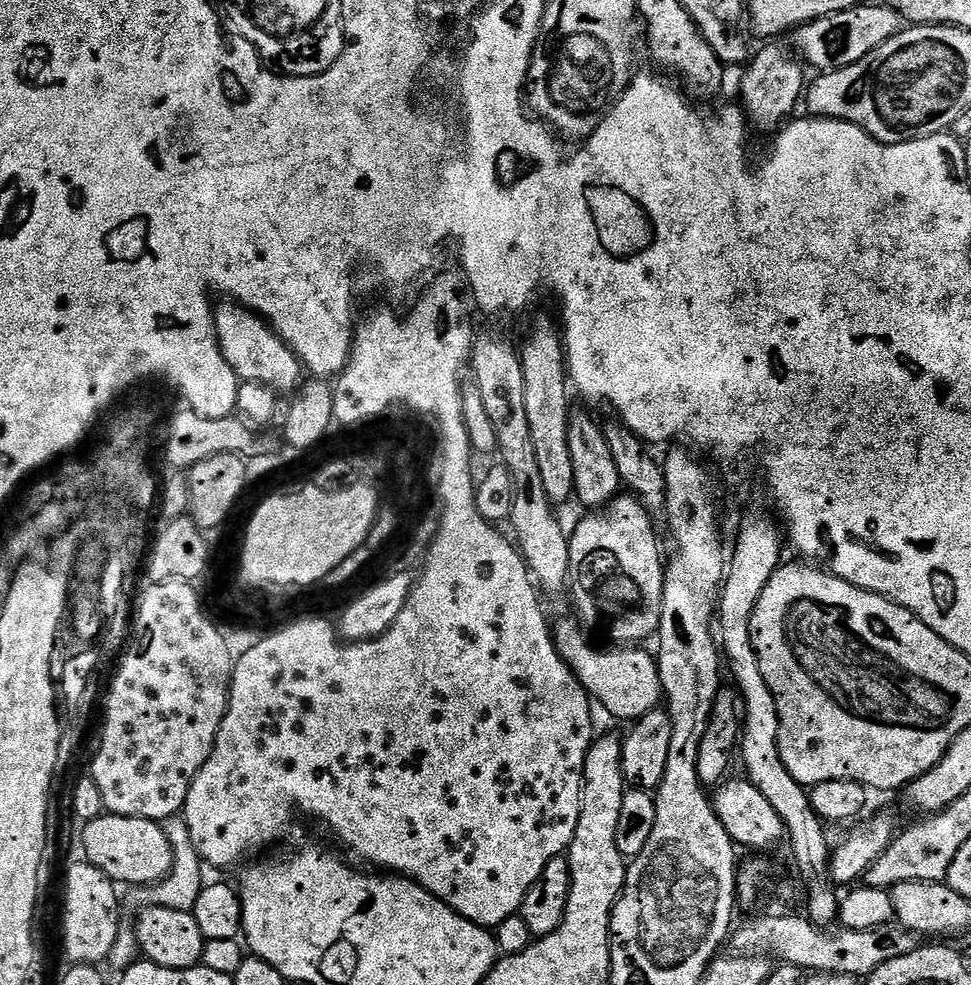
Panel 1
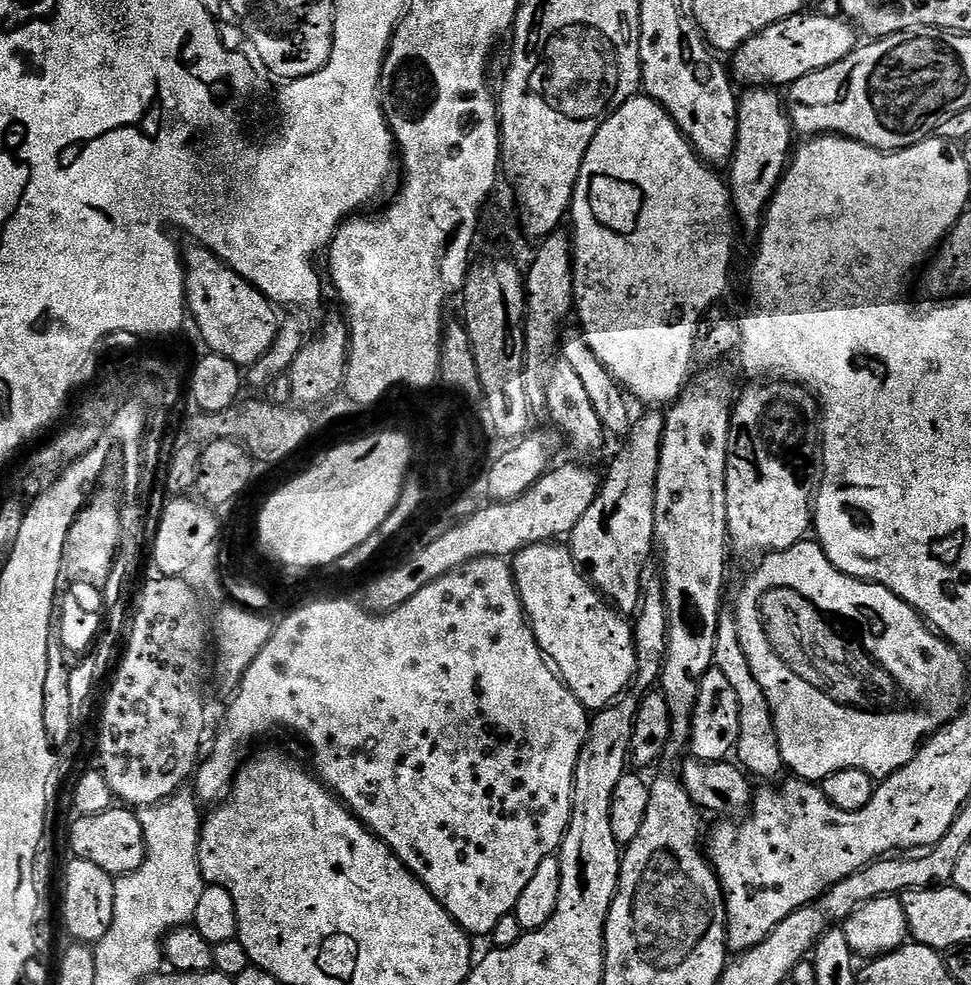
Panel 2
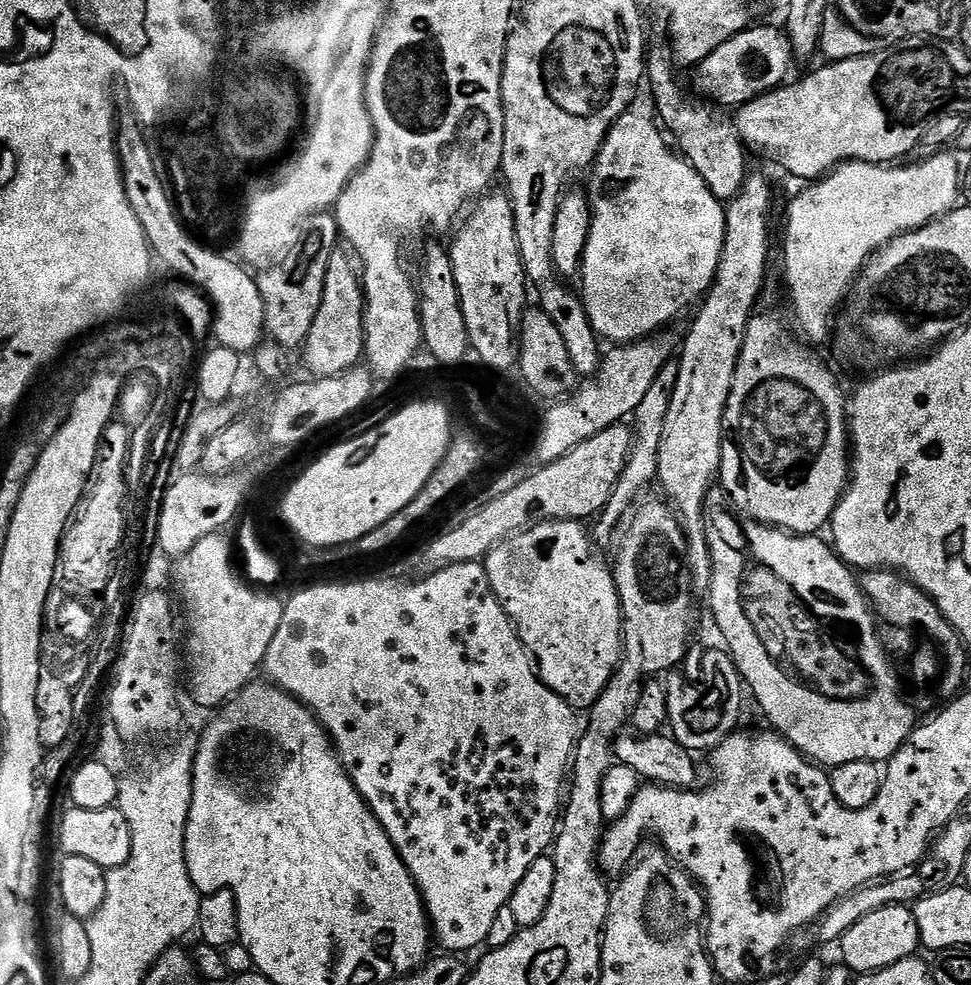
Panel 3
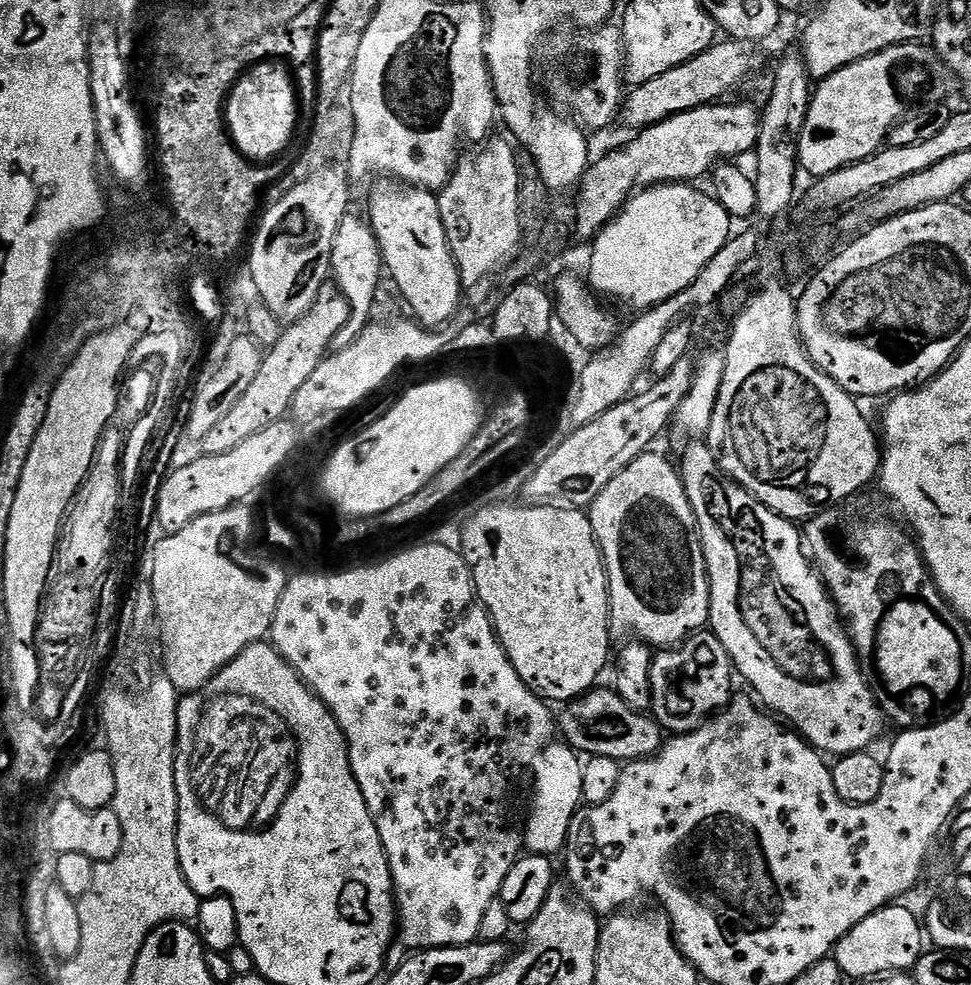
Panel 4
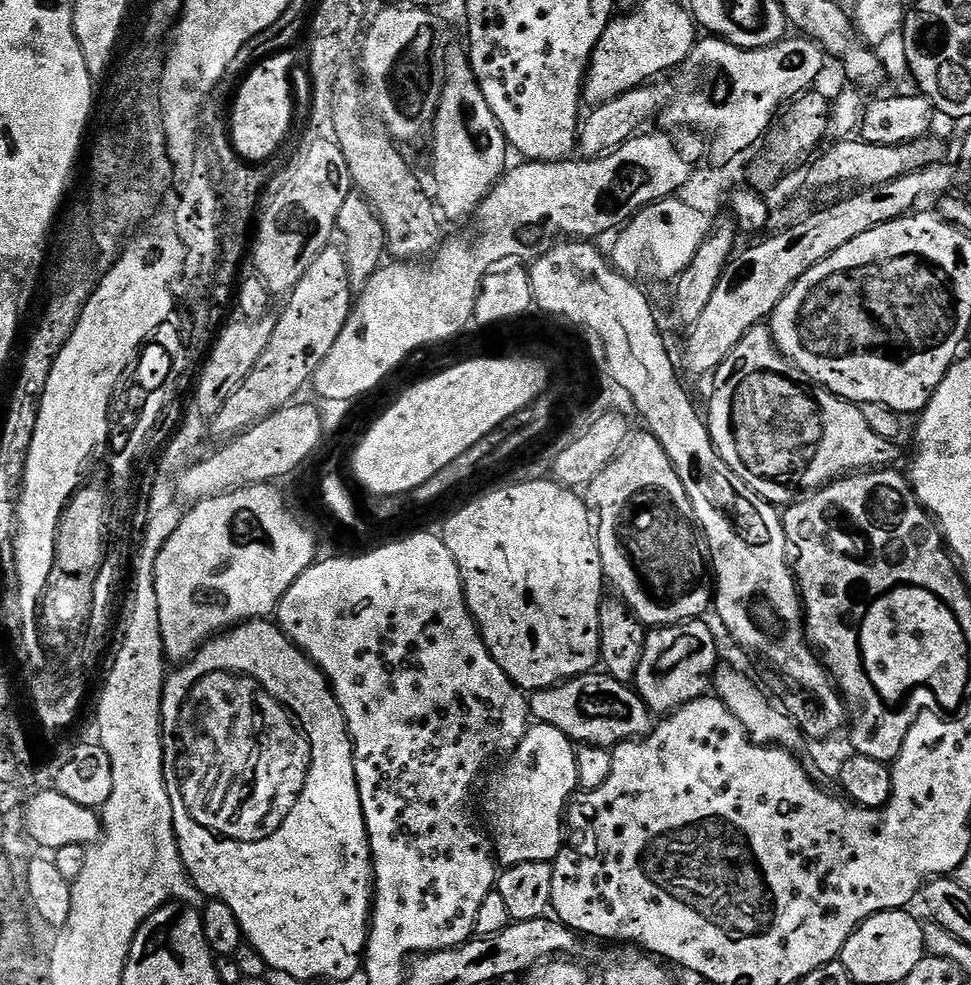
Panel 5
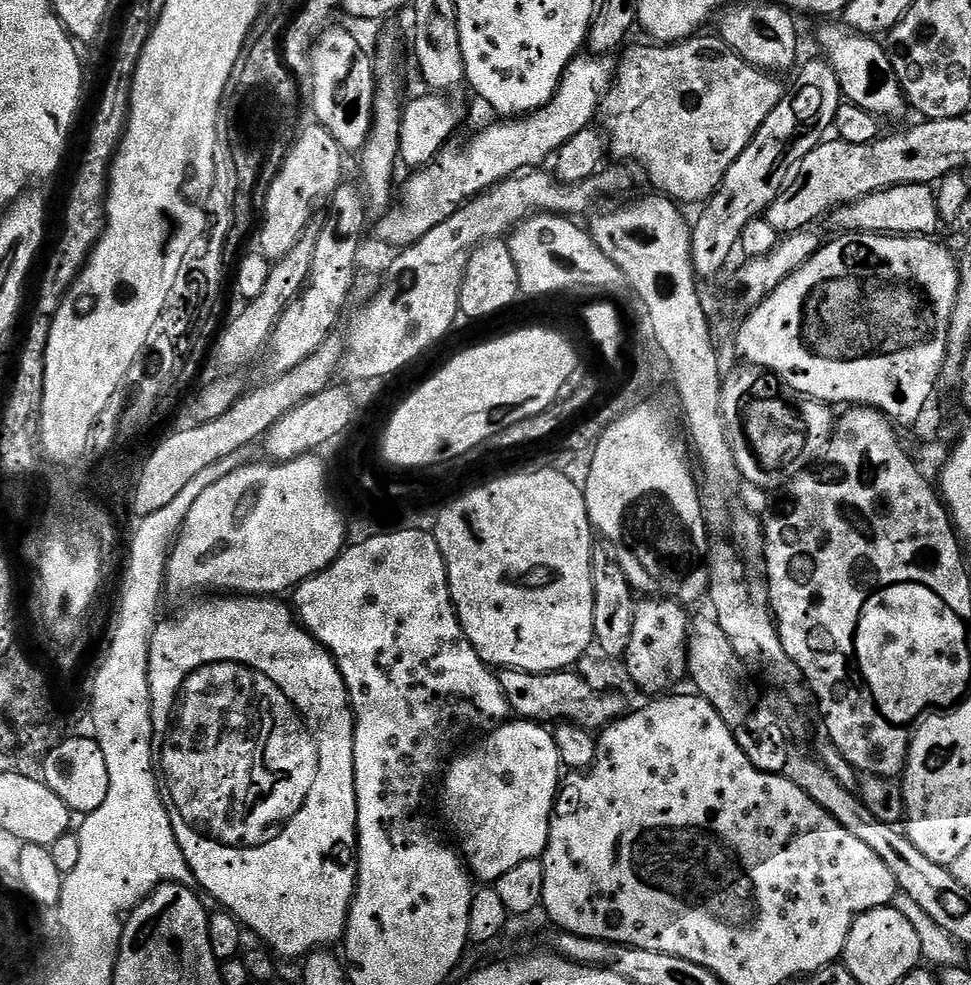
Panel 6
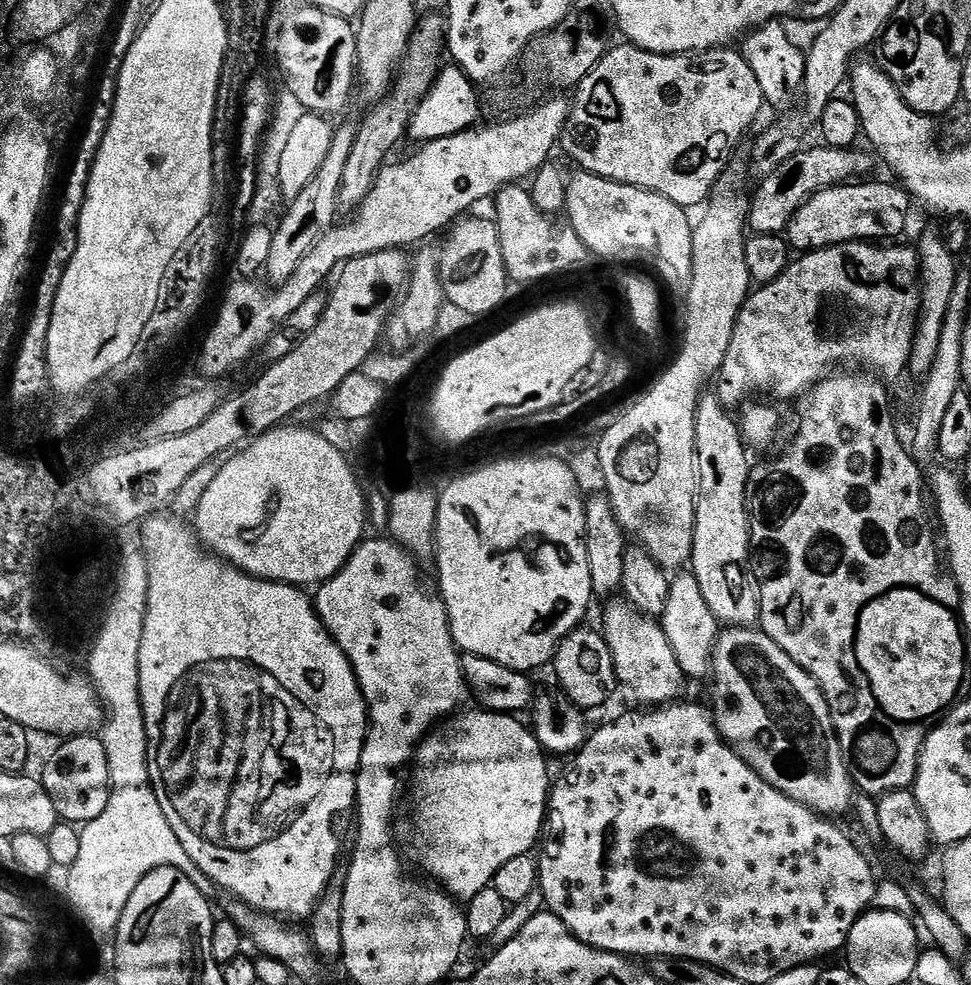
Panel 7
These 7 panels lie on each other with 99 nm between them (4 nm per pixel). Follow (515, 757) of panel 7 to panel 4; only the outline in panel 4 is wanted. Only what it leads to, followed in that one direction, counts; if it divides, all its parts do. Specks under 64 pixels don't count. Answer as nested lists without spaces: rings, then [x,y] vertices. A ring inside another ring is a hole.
[[[553,742],[540,753],[535,772],[536,789],[532,792],[532,809],[528,812],[528,825],[523,825],[522,828],[522,840],[529,853],[552,858],[559,848],[561,851],[567,845],[570,822],[584,799],[584,766],[575,748],[564,742]]]

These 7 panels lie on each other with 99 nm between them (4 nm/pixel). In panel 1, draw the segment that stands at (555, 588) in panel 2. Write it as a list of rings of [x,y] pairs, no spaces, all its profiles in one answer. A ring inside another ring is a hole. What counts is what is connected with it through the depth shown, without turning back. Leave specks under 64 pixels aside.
[[[575,619],[555,621],[554,639],[556,649],[564,663],[572,669],[580,685],[597,705],[600,704],[612,716],[635,722],[647,712],[654,711],[661,703],[660,669],[657,661],[648,652],[640,652],[636,646],[616,646],[613,652],[599,652],[588,645],[585,629]]]

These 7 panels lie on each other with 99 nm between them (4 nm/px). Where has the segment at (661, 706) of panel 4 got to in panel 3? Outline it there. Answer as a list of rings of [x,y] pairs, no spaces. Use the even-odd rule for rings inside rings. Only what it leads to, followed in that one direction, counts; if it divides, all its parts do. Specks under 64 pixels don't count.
[[[719,647],[712,648],[702,656],[702,681],[696,684],[687,675],[672,674],[667,677],[668,690],[668,723],[670,735],[681,746],[693,754],[707,753],[728,737],[731,732],[737,731],[740,720],[740,707],[746,700],[746,692],[742,687],[740,672],[736,663],[727,651]],[[720,651],[720,652],[719,652]],[[672,676],[672,677],[671,677]],[[692,683],[692,684],[691,684]],[[741,688],[741,689],[740,689]],[[672,728],[672,729],[671,729]]]

